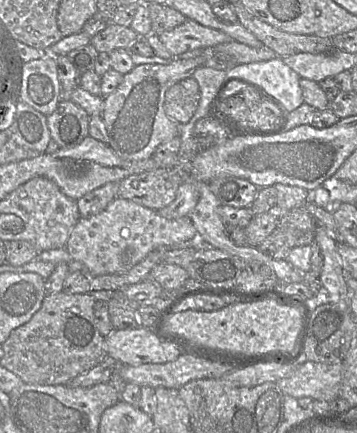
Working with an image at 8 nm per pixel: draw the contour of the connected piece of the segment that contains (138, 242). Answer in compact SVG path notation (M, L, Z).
M117 196L102 212L88 218L80 217L65 249L74 261L84 266L90 277L125 275L159 247L197 240L198 233L189 216L167 219L156 210Z

